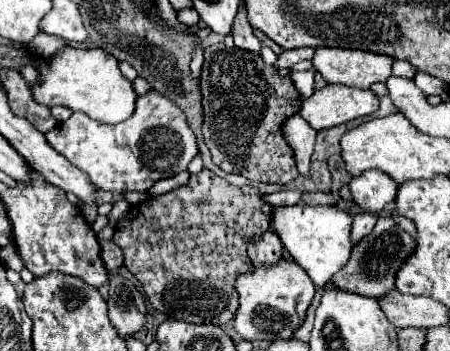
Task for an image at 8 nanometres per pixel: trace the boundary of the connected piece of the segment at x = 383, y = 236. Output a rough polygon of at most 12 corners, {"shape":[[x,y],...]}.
{"shape":[[390,215],[354,245],[330,285],[380,297],[414,239]]}

